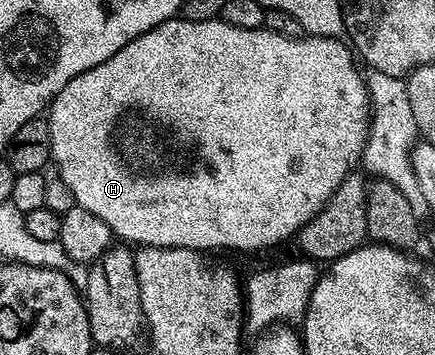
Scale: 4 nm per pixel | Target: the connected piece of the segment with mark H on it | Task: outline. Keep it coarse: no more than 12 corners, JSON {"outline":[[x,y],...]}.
{"outline":[[168,19],[49,104],[76,206],[261,251],[368,136],[340,38]]}

